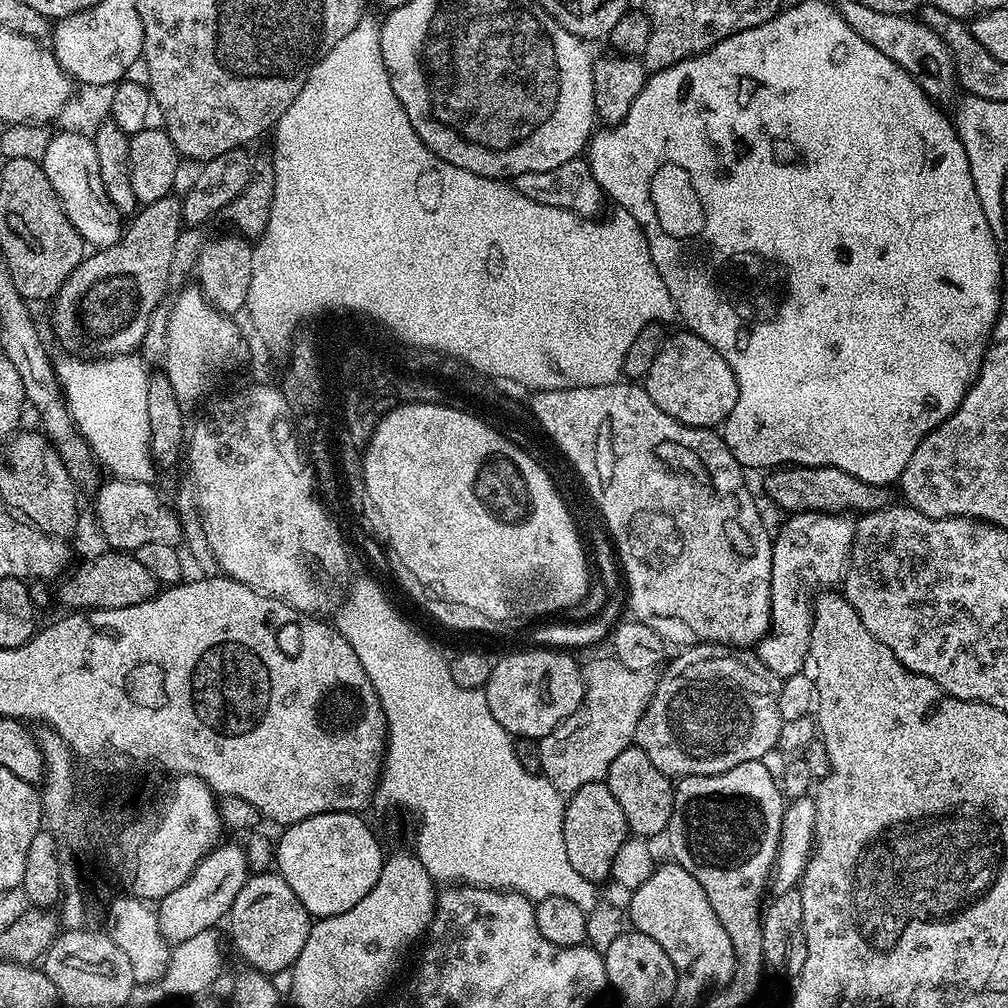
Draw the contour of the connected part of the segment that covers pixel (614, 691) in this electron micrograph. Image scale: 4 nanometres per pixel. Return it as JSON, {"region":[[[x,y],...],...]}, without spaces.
{"region":[[[598,658],[581,669],[584,678],[584,696],[578,710],[566,718],[550,732],[537,741],[541,773],[547,777],[562,794],[577,792],[590,782],[603,781],[608,774],[610,762],[622,754],[633,743],[636,727],[650,698],[654,687],[654,676],[649,672],[635,672],[627,669],[615,658]]]}

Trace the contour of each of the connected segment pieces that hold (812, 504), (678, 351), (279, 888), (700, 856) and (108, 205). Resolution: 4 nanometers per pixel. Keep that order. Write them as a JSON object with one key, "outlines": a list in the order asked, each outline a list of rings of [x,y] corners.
{"outlines":[[[[784,466],[769,471],[764,488],[771,500],[786,512],[834,512],[844,514],[856,510],[858,514],[876,512],[889,505],[889,489],[883,485],[862,482],[837,467]]],[[[680,330],[677,336],[669,335],[650,366],[648,375],[642,380],[642,387],[650,394],[654,406],[670,418],[688,424],[691,428],[711,428],[723,425],[724,420],[734,410],[734,402],[738,402],[738,382],[734,378],[734,370],[702,338],[693,332]]],[[[271,871],[249,875],[227,914],[227,919],[232,920],[232,944],[237,954],[247,967],[265,974],[291,969],[310,935],[308,911],[279,871]]],[[[760,760],[742,762],[738,766],[734,766],[722,774],[685,776],[677,779],[674,784],[674,806],[672,807],[668,831],[666,833],[668,848],[672,851],[671,859],[675,861],[675,863],[682,865],[683,868],[698,881],[702,886],[702,890],[706,890],[706,898],[710,898],[710,906],[714,906],[714,914],[718,914],[718,922],[722,922],[722,926],[726,926],[726,934],[730,934],[730,942],[734,948],[740,948],[740,956],[752,956],[752,960],[756,960],[756,944],[744,944],[744,940],[762,940],[762,930],[760,929],[762,900],[760,904],[760,895],[764,892],[764,886],[766,890],[766,885],[770,880],[772,865],[776,860],[776,848],[780,845],[780,830],[785,807],[786,797],[778,780],[770,776],[769,771],[766,770]]],[[[60,130],[56,134],[45,148],[42,163],[46,178],[50,178],[50,186],[54,186],[54,194],[66,218],[70,218],[74,230],[78,230],[85,245],[96,250],[114,246],[122,235],[122,216],[104,193],[95,143],[89,137],[78,133]]]]}

